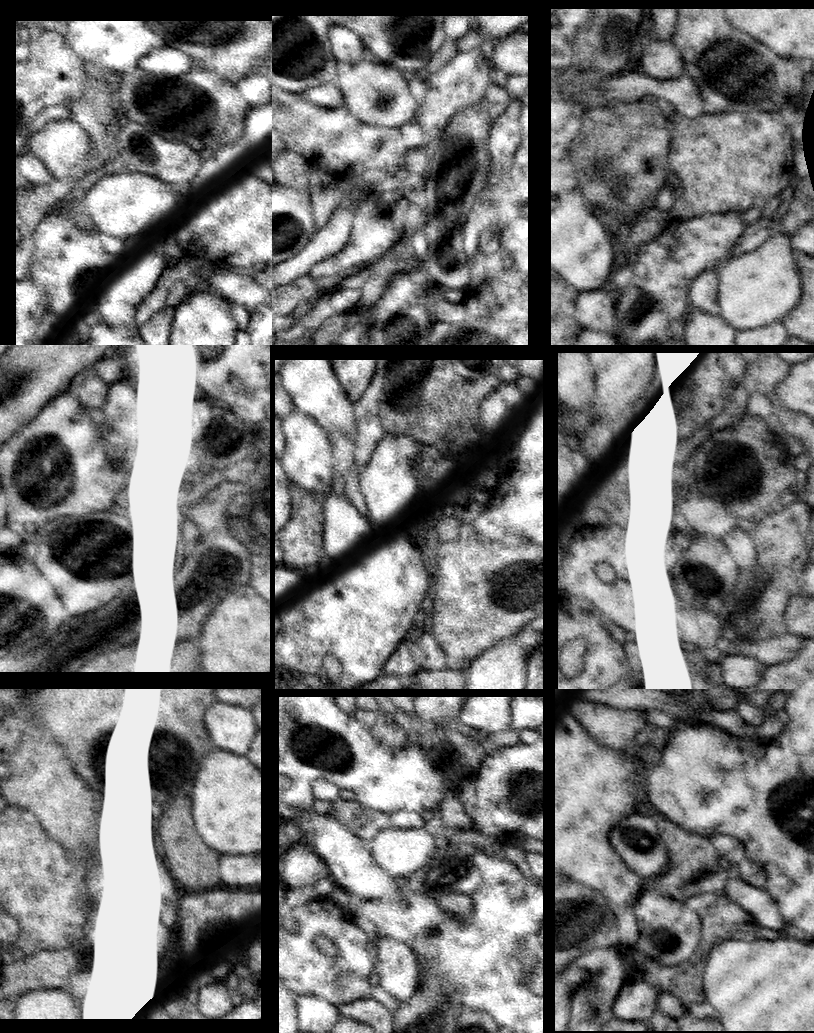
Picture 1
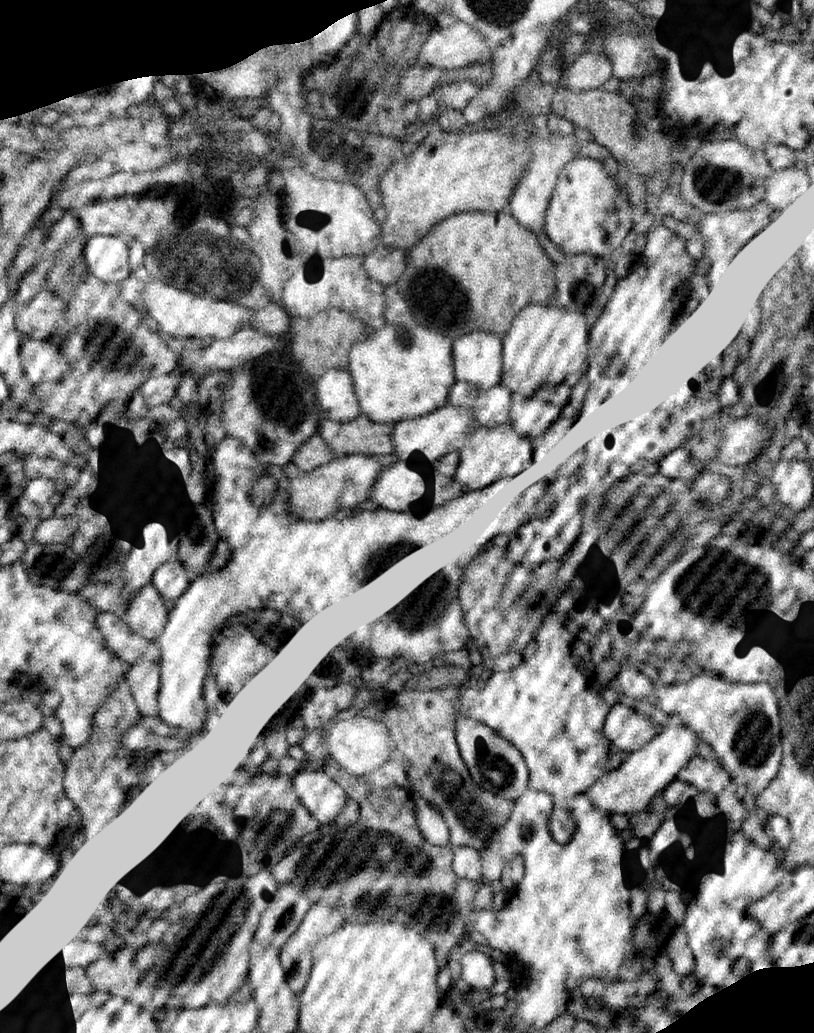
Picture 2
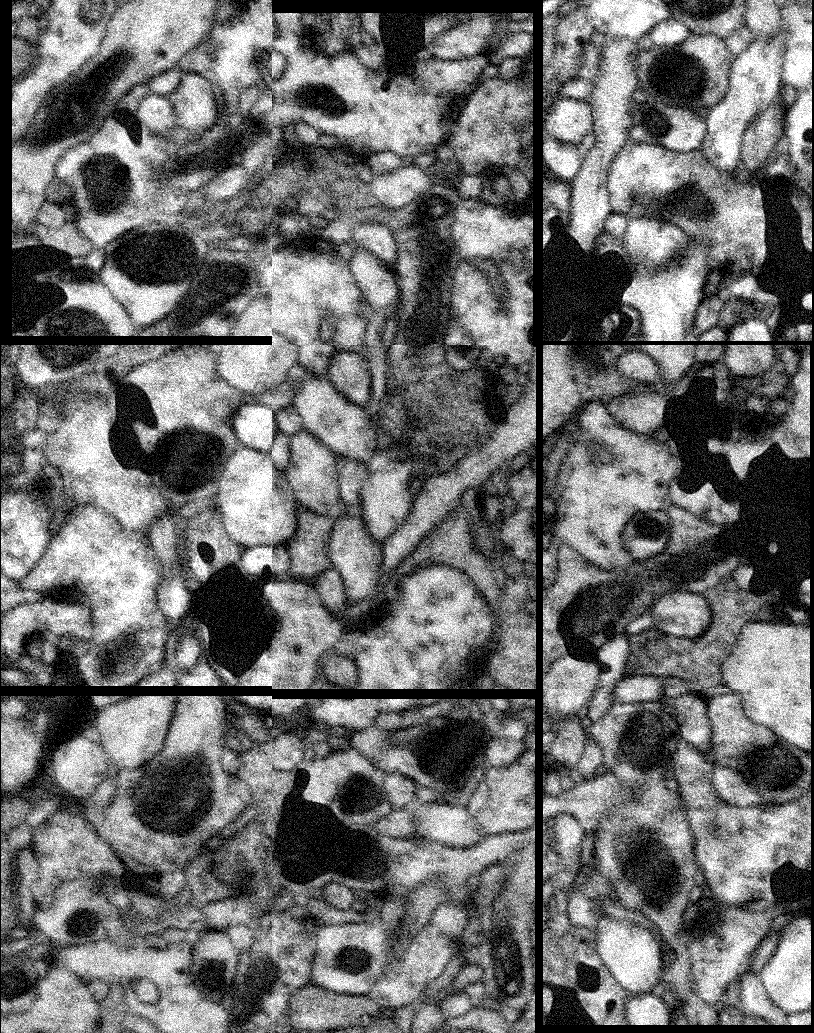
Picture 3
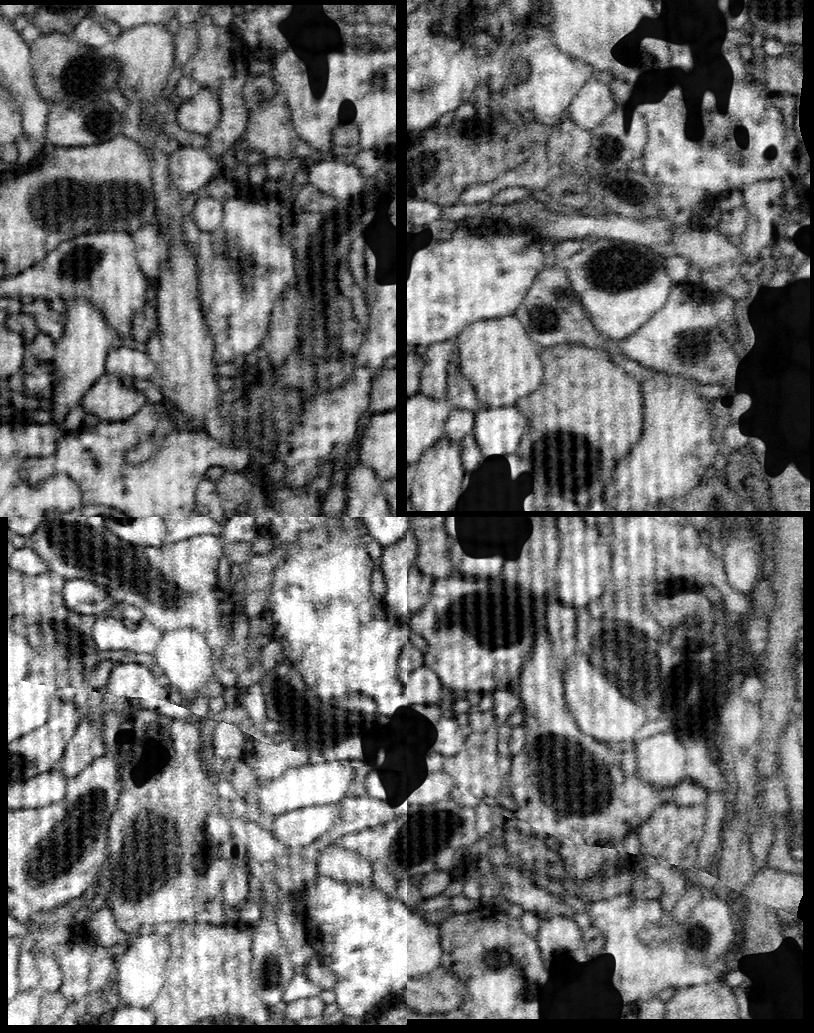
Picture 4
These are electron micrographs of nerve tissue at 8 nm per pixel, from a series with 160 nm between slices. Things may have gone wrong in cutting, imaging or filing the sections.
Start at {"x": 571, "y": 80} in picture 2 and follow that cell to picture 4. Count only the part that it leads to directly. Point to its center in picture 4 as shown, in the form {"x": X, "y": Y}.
{"x": 763, "y": 198}

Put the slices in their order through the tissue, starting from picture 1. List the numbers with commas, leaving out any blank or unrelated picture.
1, 3, 4, 2

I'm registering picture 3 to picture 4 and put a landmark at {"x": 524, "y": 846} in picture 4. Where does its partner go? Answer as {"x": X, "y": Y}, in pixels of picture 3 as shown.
{"x": 250, "y": 849}

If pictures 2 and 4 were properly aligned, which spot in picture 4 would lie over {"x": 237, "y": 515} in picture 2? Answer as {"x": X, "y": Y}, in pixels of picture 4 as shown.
{"x": 396, "y": 691}

